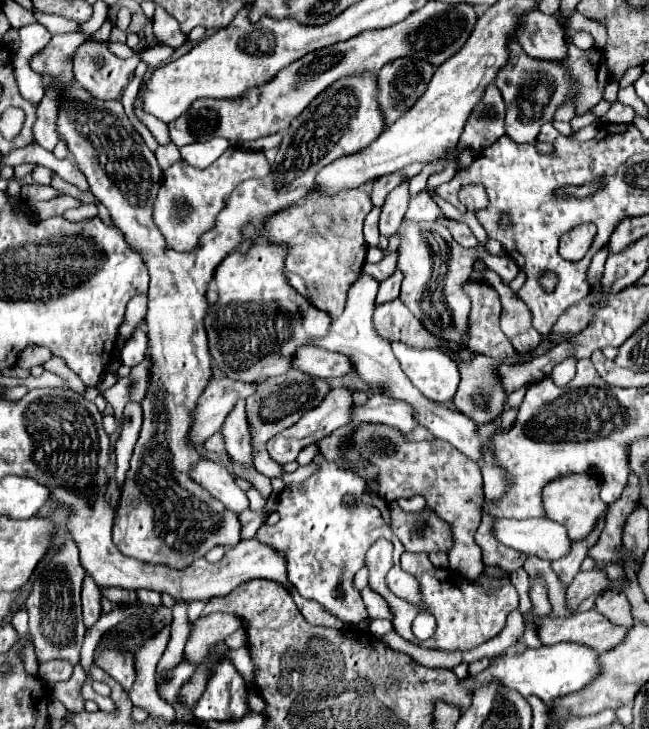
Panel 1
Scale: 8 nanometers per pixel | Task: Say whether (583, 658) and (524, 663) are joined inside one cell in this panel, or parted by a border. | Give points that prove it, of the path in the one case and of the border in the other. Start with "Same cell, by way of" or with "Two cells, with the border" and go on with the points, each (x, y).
Same cell, by way of (557, 677)

